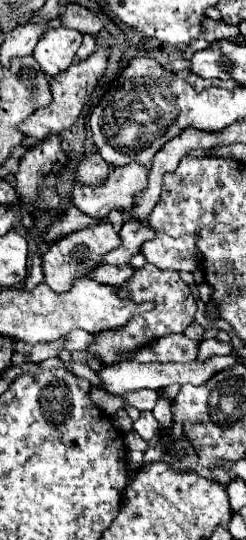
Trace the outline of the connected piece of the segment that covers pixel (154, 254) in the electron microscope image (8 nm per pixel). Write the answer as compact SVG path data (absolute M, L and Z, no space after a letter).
M159 232L153 240L141 246L147 262L157 268L173 268L179 272L195 272L203 270L203 256L199 256L199 248L195 248L195 236L171 238Z

